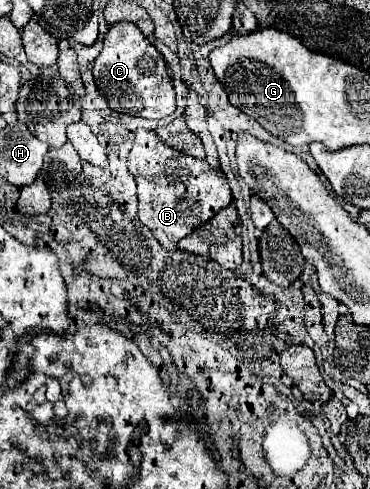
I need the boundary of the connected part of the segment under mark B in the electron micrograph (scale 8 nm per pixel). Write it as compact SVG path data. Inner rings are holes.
M170 125L154 131L138 129L126 165L138 185L140 221L168 251L174 251L180 239L188 237L198 225L204 225L214 213L232 201L232 193L222 171L214 171L204 157L182 153L182 149L174 149L174 145L170 145Z

